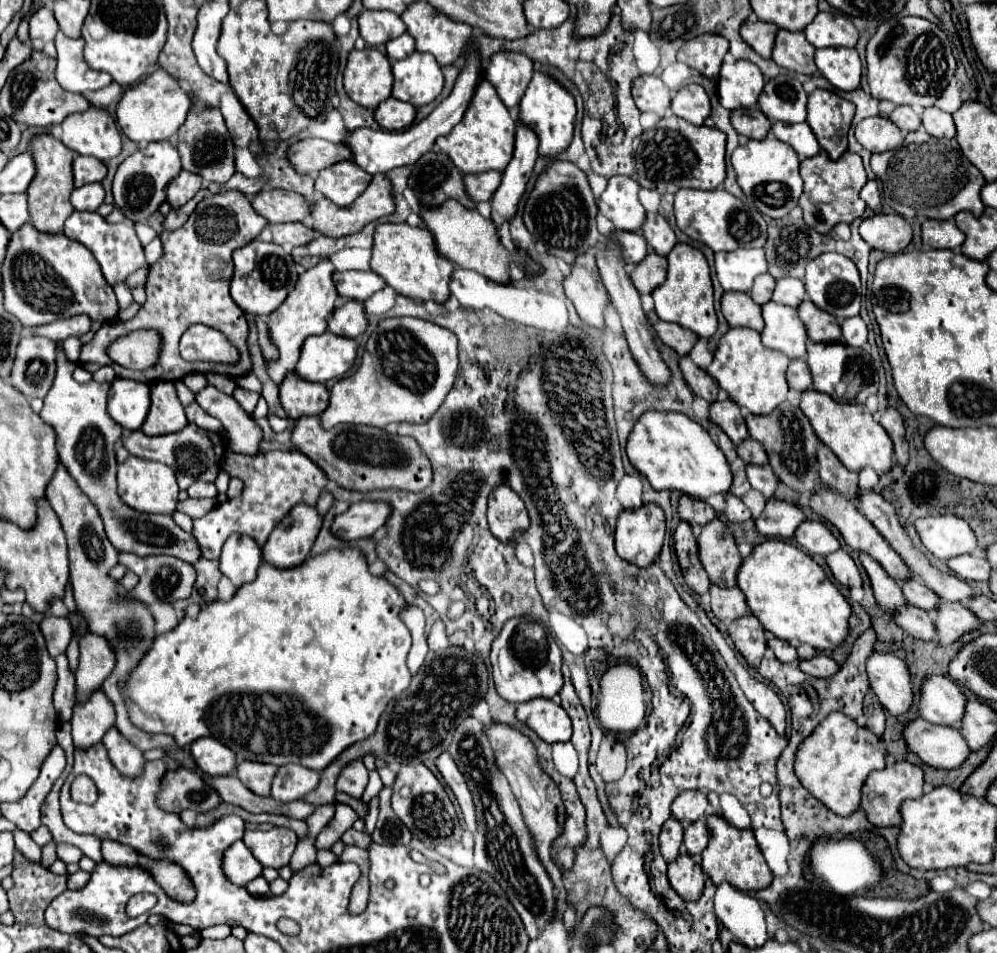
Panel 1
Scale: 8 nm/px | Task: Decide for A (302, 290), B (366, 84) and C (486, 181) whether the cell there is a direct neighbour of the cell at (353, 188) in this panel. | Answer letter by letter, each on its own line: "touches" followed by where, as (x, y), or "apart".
A: apart
B: apart
C: apart

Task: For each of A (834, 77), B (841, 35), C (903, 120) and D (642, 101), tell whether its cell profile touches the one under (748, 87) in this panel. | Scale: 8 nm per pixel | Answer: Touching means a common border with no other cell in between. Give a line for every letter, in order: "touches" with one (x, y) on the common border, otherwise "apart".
A: apart
B: apart
C: apart
D: apart

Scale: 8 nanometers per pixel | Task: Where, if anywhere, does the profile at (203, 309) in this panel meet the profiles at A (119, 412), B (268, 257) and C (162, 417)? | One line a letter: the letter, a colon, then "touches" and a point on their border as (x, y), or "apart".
A: touches (133, 379)
B: touches (233, 273)
C: touches (162, 380)

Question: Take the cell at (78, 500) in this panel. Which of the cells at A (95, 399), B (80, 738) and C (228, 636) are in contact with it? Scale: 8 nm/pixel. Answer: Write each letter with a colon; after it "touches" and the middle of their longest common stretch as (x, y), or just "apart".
A: touches (93, 504)
B: touches (111, 702)
C: touches (127, 705)

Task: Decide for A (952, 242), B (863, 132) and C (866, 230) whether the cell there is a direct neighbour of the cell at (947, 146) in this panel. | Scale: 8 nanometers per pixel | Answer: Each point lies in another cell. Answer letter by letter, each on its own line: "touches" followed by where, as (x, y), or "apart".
A: touches (937, 219)
B: touches (891, 149)
C: touches (900, 215)

